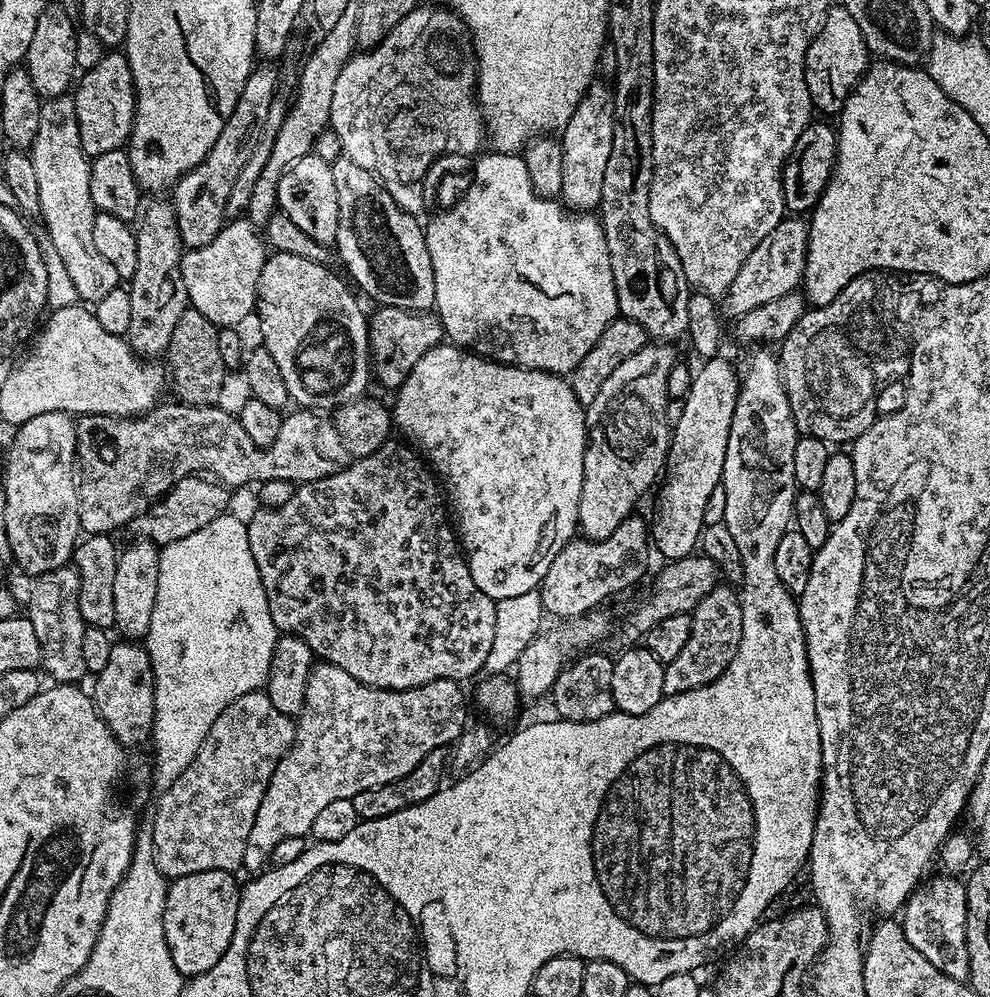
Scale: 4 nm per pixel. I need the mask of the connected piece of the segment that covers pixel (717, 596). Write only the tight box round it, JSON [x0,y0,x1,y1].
[664,586,742,696]

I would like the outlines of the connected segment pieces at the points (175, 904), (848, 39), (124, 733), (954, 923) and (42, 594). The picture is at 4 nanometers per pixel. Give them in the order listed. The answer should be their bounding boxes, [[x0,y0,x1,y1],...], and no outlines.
[[164,869,241,978],[804,6,861,114],[94,642,156,750],[902,874,968,981],[26,568,86,684]]

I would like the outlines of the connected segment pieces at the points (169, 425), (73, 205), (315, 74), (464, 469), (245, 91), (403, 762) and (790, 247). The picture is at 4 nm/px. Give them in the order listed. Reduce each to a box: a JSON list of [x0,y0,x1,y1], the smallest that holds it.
[[75,402,350,533],[30,94,121,302],[246,3,359,226],[395,342,586,601],[174,62,278,249],[243,662,468,874],[722,218,808,318]]

